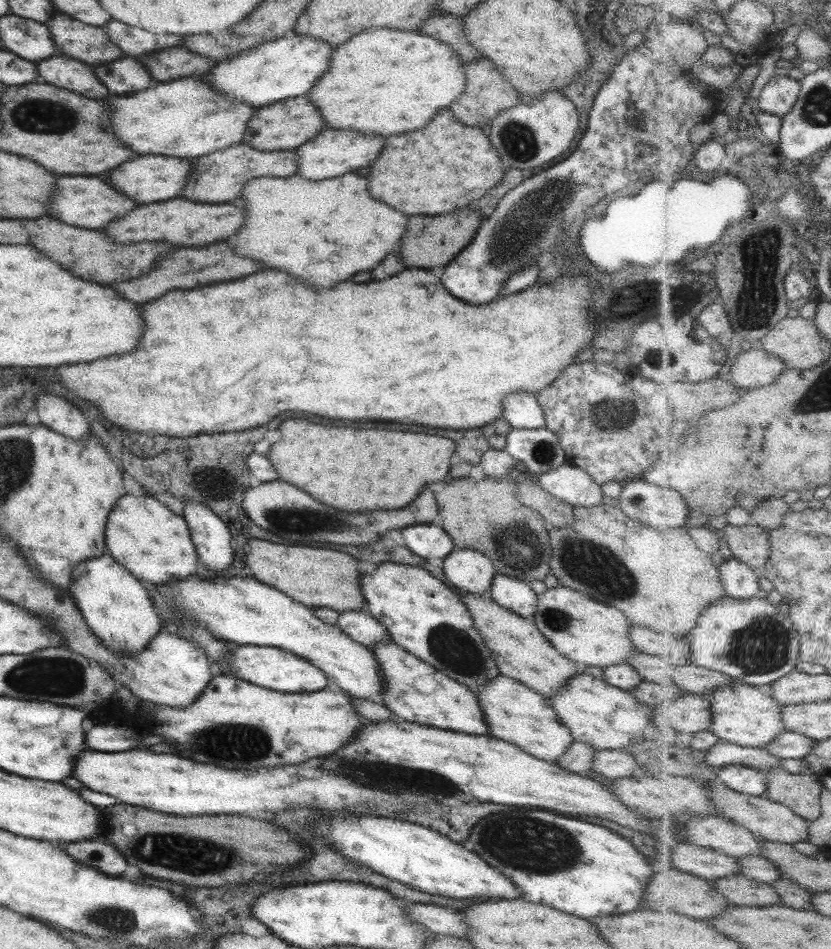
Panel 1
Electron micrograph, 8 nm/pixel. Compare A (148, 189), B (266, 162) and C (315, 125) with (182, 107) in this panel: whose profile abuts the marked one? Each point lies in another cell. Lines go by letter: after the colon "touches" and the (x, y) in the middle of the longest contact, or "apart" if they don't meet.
A: touches (165, 156)
B: touches (217, 150)
C: touches (247, 124)

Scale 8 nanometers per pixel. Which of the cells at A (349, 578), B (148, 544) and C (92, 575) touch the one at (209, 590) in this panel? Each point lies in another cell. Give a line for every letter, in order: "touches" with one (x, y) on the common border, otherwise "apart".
A: touches (281, 592)
B: touches (168, 583)
C: touches (153, 606)

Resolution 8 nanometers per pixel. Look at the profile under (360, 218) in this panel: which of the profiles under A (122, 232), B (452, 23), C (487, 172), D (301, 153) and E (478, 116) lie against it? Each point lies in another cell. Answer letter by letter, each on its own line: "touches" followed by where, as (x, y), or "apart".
A: touches (241, 221)
B: apart
C: touches (387, 204)
D: touches (324, 178)
E: apart

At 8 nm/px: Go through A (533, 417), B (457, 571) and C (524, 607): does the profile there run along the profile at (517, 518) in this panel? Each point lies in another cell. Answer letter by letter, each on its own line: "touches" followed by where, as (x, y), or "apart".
A: apart
B: touches (482, 555)
C: touches (512, 577)

